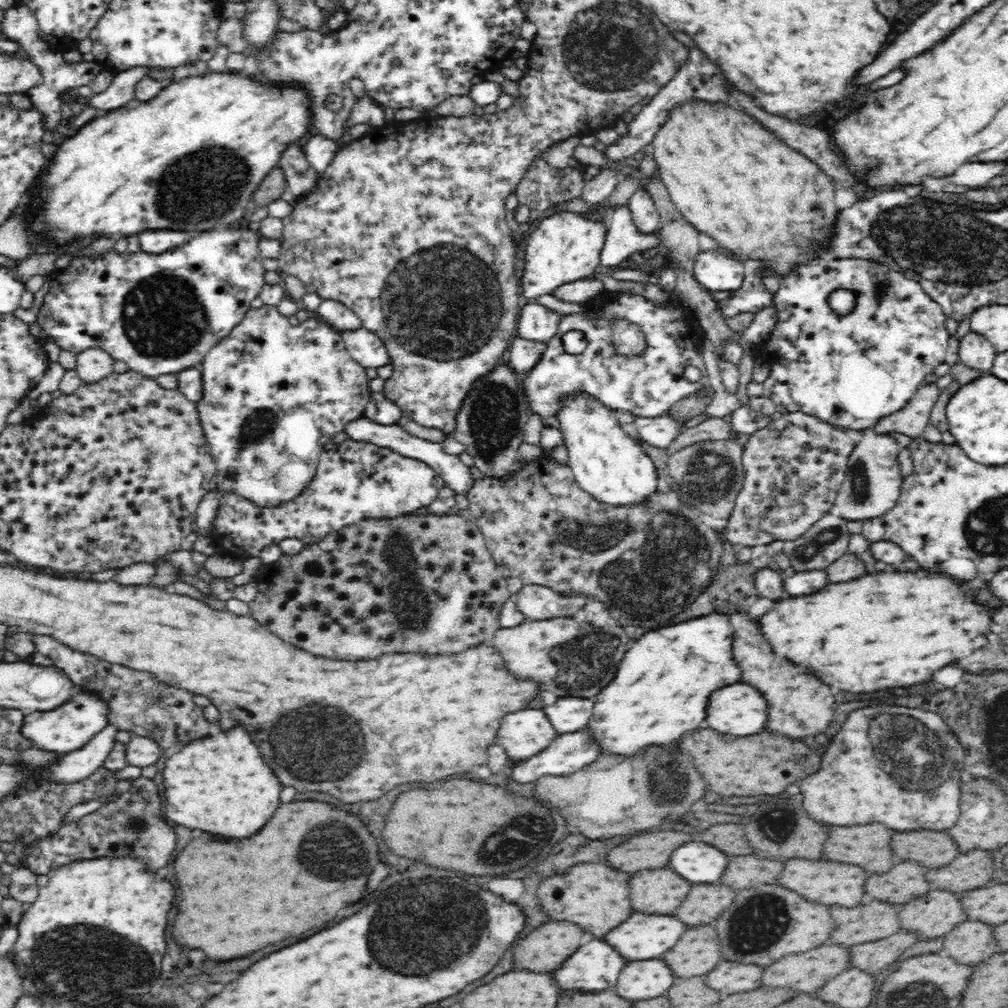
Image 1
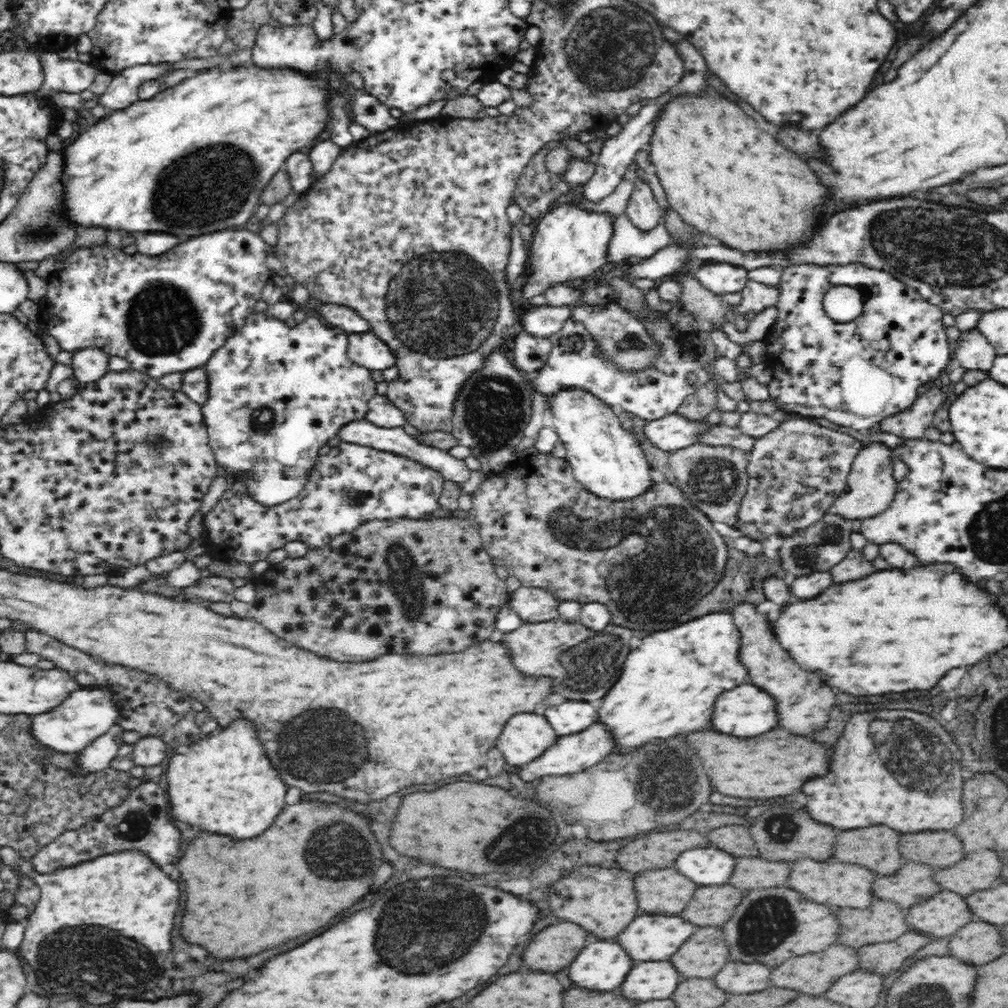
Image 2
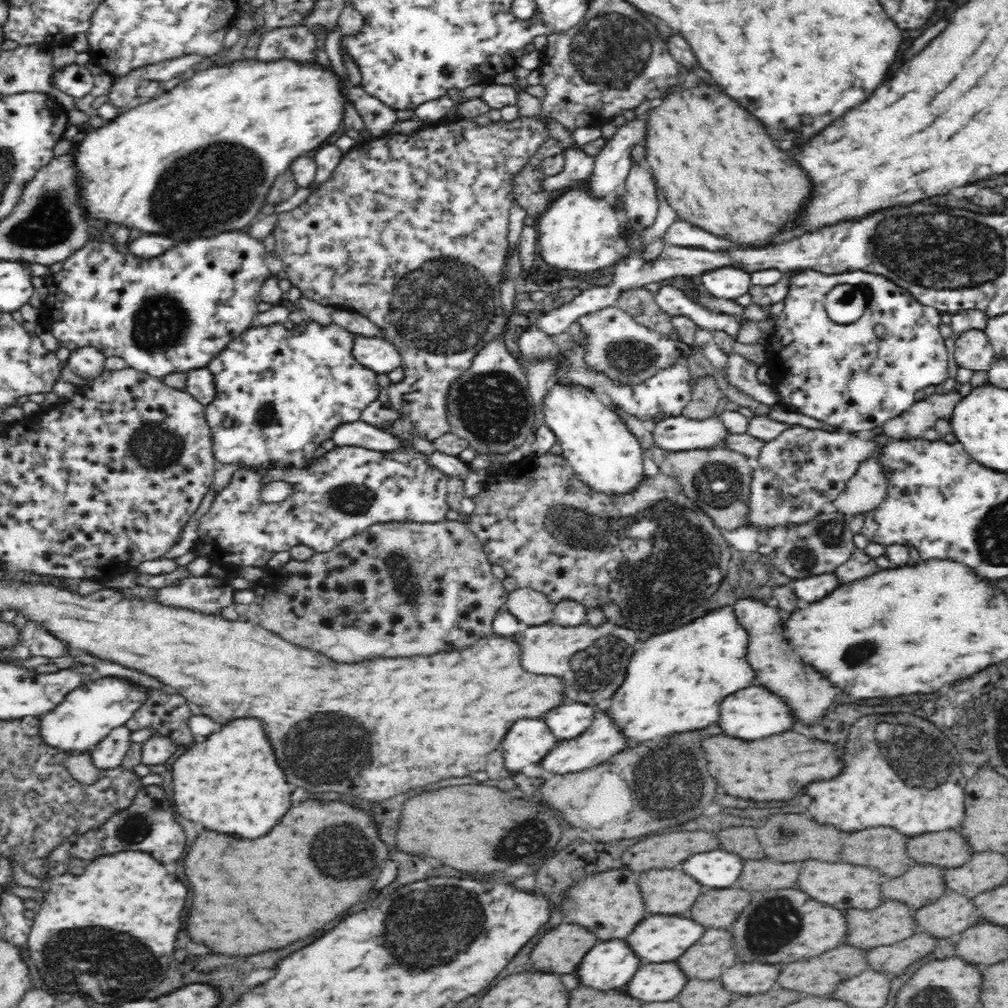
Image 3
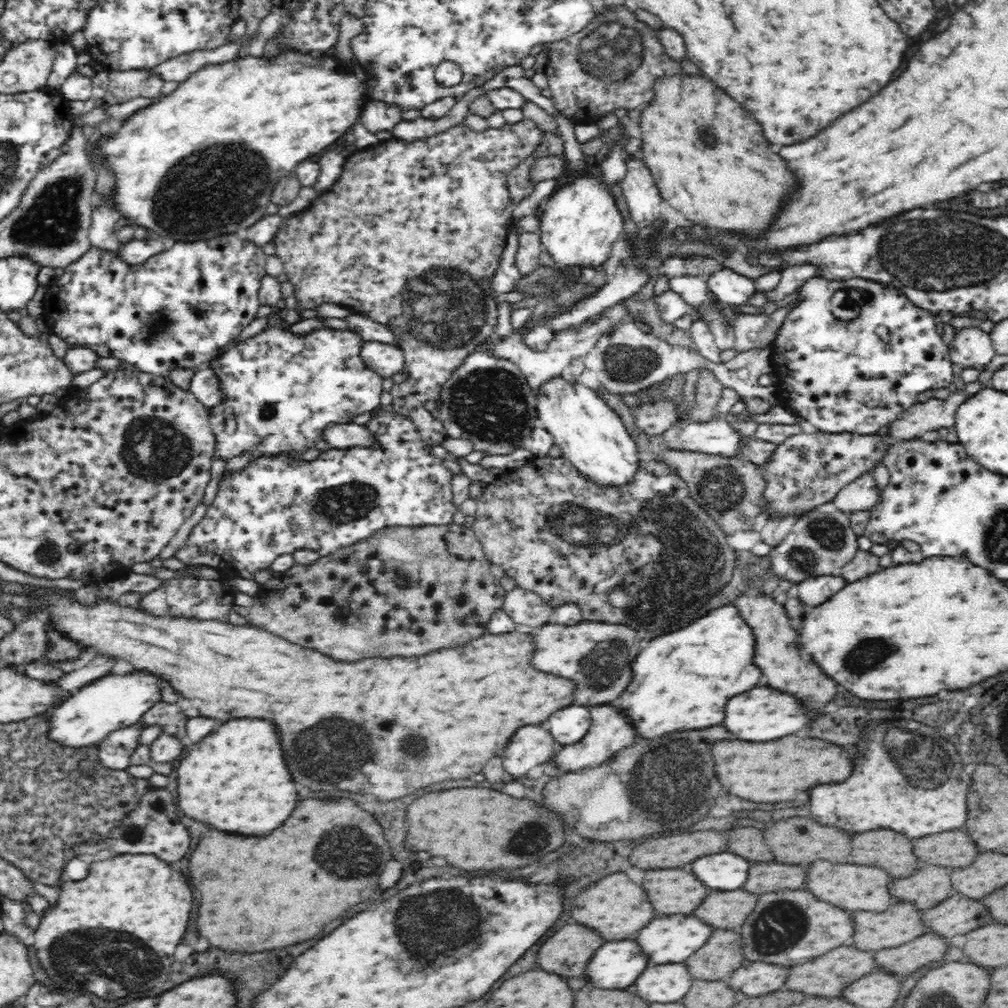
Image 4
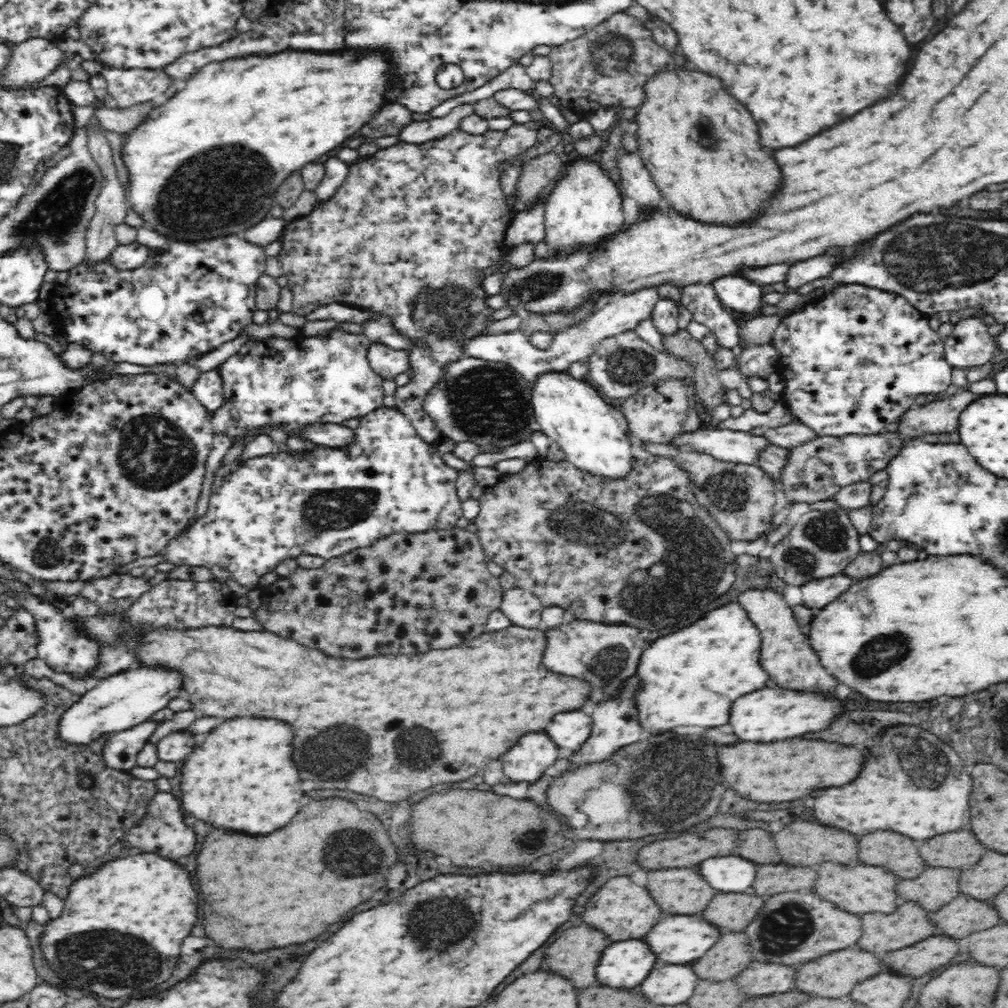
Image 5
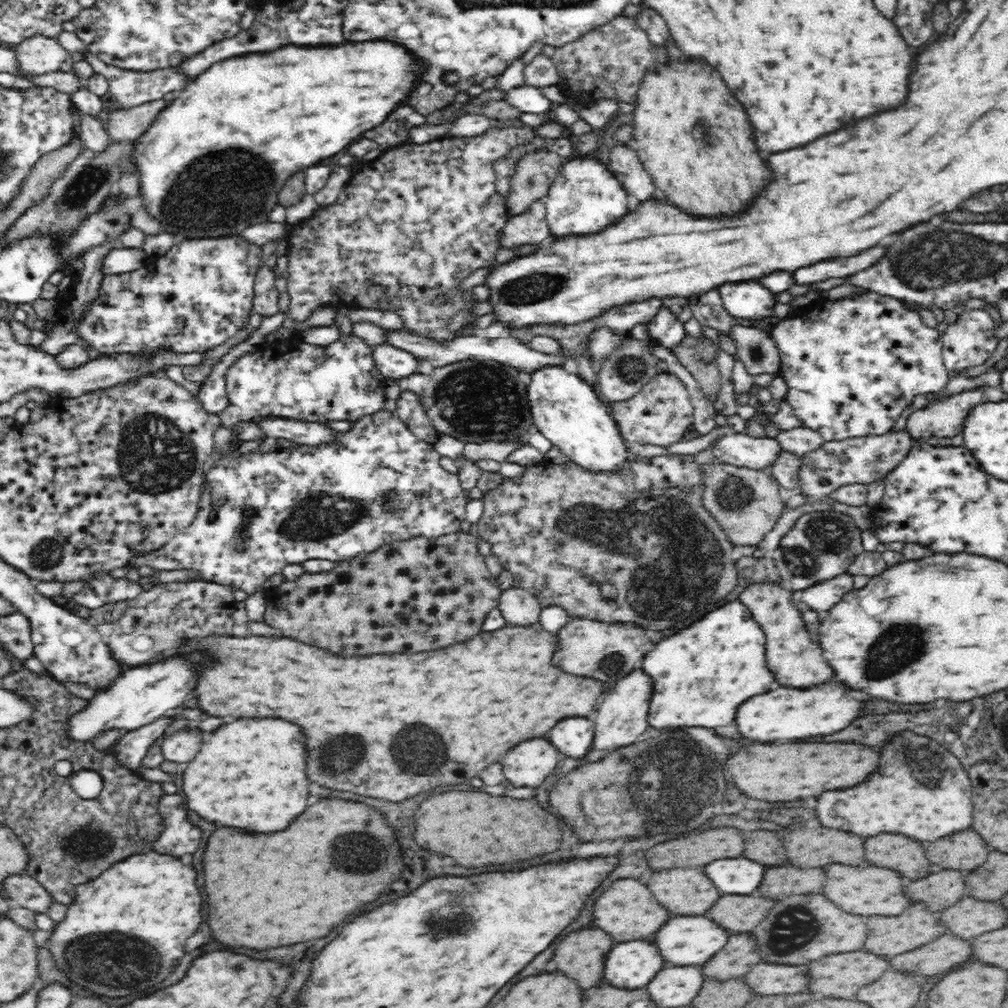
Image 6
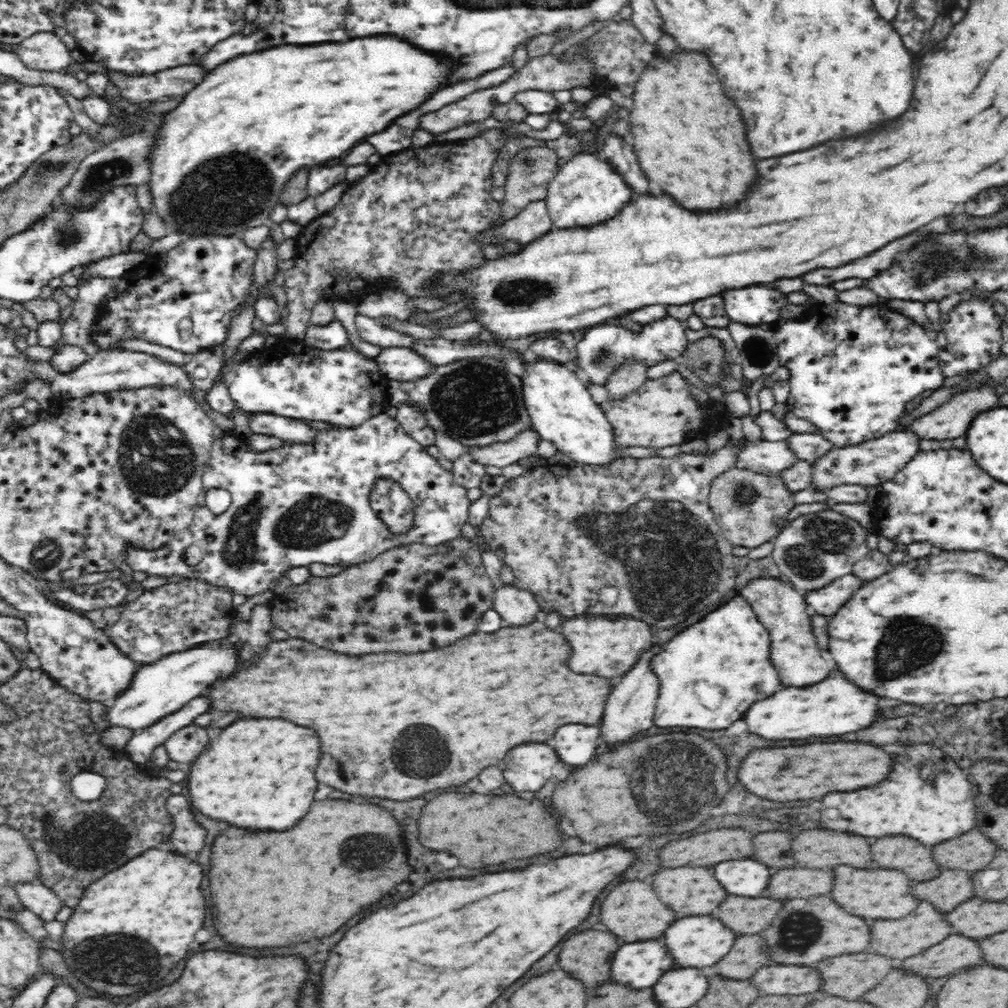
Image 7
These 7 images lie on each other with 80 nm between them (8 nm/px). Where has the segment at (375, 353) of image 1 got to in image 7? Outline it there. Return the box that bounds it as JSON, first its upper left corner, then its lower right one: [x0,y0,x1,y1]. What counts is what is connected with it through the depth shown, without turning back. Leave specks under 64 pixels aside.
[375,347,430,382]

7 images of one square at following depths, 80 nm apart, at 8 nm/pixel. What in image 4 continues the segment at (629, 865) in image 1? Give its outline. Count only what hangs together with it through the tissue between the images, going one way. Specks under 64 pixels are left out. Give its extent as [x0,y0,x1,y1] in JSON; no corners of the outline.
[628,830,726,870]

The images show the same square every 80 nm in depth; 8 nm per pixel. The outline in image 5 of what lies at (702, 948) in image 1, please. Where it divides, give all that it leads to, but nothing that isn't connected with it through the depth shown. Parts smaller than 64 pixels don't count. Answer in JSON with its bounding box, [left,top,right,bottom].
[692,934,750,980]

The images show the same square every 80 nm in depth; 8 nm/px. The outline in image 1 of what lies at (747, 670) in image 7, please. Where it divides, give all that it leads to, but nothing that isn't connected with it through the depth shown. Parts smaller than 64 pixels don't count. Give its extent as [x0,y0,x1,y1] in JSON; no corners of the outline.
[584,614,740,756]

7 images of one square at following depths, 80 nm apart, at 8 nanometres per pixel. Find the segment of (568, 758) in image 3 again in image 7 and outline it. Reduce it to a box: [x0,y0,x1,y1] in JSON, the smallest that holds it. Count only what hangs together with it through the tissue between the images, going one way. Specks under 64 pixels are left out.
[600,646,660,746]

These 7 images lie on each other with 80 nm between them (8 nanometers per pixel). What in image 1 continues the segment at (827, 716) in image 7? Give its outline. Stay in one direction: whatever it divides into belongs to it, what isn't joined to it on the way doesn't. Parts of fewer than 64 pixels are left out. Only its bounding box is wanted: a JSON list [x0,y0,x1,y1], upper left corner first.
[700,684,764,734]

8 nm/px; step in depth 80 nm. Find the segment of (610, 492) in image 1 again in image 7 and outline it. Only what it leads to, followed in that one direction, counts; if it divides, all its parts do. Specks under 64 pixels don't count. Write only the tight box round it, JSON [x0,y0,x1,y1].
[522,362,622,466]

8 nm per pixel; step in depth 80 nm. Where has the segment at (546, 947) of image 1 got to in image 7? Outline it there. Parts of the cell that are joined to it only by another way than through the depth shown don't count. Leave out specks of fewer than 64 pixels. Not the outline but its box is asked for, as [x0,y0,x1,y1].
[558,930,616,988]

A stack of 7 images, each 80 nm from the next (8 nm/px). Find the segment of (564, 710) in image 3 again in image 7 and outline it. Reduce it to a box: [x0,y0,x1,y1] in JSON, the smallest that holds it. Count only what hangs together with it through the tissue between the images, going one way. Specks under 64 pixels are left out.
[548,722,598,764]

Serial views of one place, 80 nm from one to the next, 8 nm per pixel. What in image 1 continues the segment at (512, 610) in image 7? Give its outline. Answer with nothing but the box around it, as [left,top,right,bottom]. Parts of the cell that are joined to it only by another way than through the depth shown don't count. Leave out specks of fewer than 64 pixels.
[514,585,589,620]

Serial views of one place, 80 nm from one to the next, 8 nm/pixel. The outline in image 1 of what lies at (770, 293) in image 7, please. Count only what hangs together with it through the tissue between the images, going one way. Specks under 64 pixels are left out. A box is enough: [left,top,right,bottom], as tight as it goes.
[693,248,745,291]

